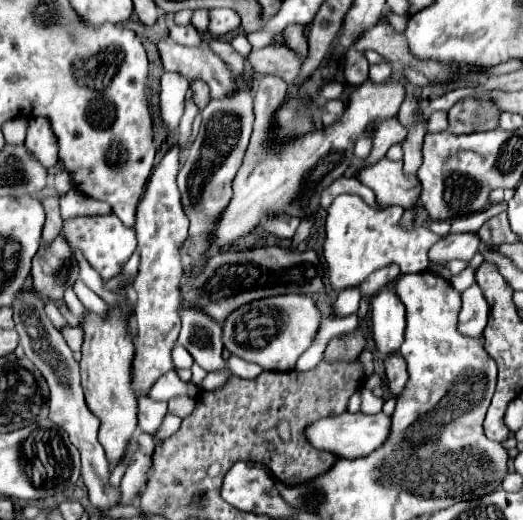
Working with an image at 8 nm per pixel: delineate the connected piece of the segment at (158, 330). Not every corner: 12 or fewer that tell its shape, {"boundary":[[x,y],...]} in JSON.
{"boundary":[[177,145],[137,209],[135,393],[173,369],[187,217]]}

